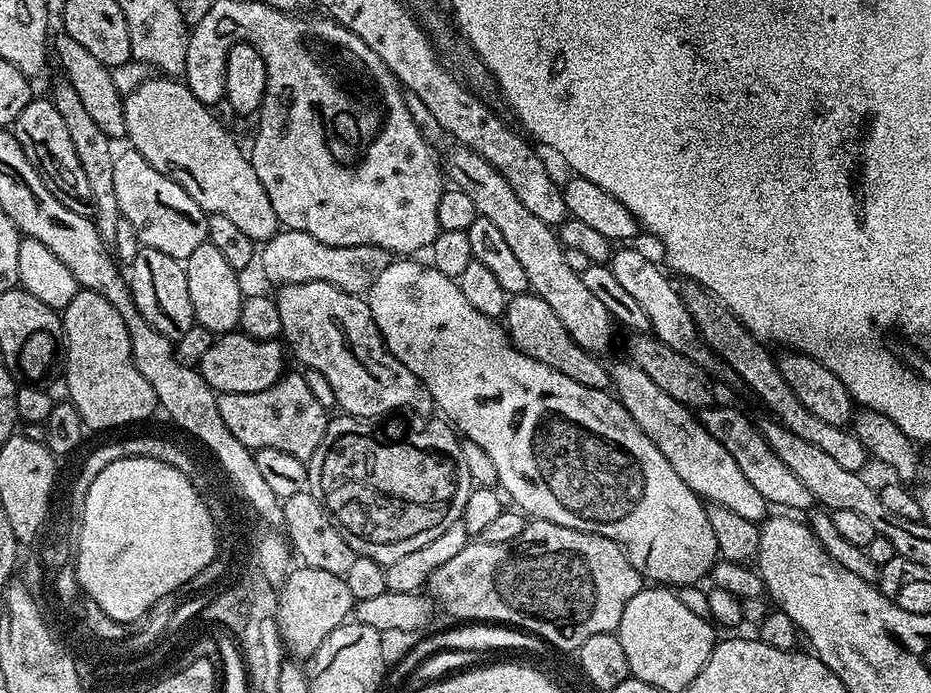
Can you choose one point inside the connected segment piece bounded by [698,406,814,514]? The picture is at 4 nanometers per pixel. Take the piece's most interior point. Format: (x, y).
(744, 442)

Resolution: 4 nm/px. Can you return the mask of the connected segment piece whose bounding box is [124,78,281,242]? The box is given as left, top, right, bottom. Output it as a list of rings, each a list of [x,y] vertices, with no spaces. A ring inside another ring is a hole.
[[[149,78],[137,86],[130,94],[124,96],[124,113],[126,114],[126,130],[124,136],[129,140],[131,147],[138,153],[142,154],[142,158],[146,158],[146,162],[150,162],[150,166],[154,166],[154,170],[158,170],[162,174],[166,174],[174,182],[178,182],[182,186],[182,190],[186,190],[186,194],[190,194],[190,198],[194,198],[194,202],[198,202],[198,206],[202,206],[202,210],[209,214],[226,214],[226,218],[230,218],[233,222],[243,230],[244,233],[250,234],[250,238],[257,242],[269,240],[271,236],[275,236],[281,227],[281,222],[274,214],[274,206],[270,206],[270,198],[264,189],[264,181],[261,173],[244,157],[242,149],[236,145],[236,140],[216,121],[216,116],[209,105],[198,102],[198,98],[194,98],[194,94],[190,94],[187,84],[176,78]]]

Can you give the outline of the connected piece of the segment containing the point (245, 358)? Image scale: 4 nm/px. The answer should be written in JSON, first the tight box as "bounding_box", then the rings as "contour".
{"bounding_box":[198,330,286,394],"contour":[[[237,330],[217,335],[213,339],[210,350],[206,350],[206,354],[200,359],[198,370],[218,394],[254,394],[258,390],[274,386],[285,375],[284,352],[286,356],[285,345],[280,340],[250,338]]]}

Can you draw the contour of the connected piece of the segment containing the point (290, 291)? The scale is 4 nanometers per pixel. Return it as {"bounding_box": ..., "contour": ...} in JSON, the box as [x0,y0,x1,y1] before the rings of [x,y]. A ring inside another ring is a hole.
{"bounding_box":[275,282,433,418],"contour":[[[298,282],[286,284],[275,293],[278,315],[282,318],[282,340],[285,345],[301,360],[304,368],[316,368],[318,374],[326,377],[334,389],[334,398],[341,413],[361,418],[377,418],[387,412],[396,412],[399,408],[409,408],[412,412],[433,411],[432,396],[422,381],[386,346],[374,318],[370,314],[370,306],[363,295],[347,292],[338,286],[330,286],[330,282]]]}

